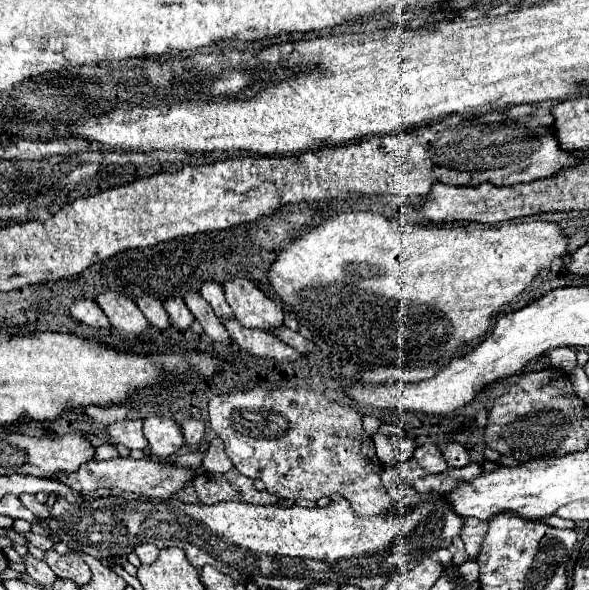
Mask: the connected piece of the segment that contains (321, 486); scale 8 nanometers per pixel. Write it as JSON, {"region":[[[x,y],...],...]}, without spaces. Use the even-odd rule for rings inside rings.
{"region":[[[254,387],[230,395],[218,395],[208,403],[210,427],[224,441],[224,451],[238,471],[250,479],[266,483],[266,491],[278,499],[310,499],[340,495],[354,509],[356,517],[380,515],[390,507],[390,497],[380,483],[382,463],[376,459],[371,436],[362,431],[362,415],[352,405],[344,405],[306,389],[262,389]]]}

